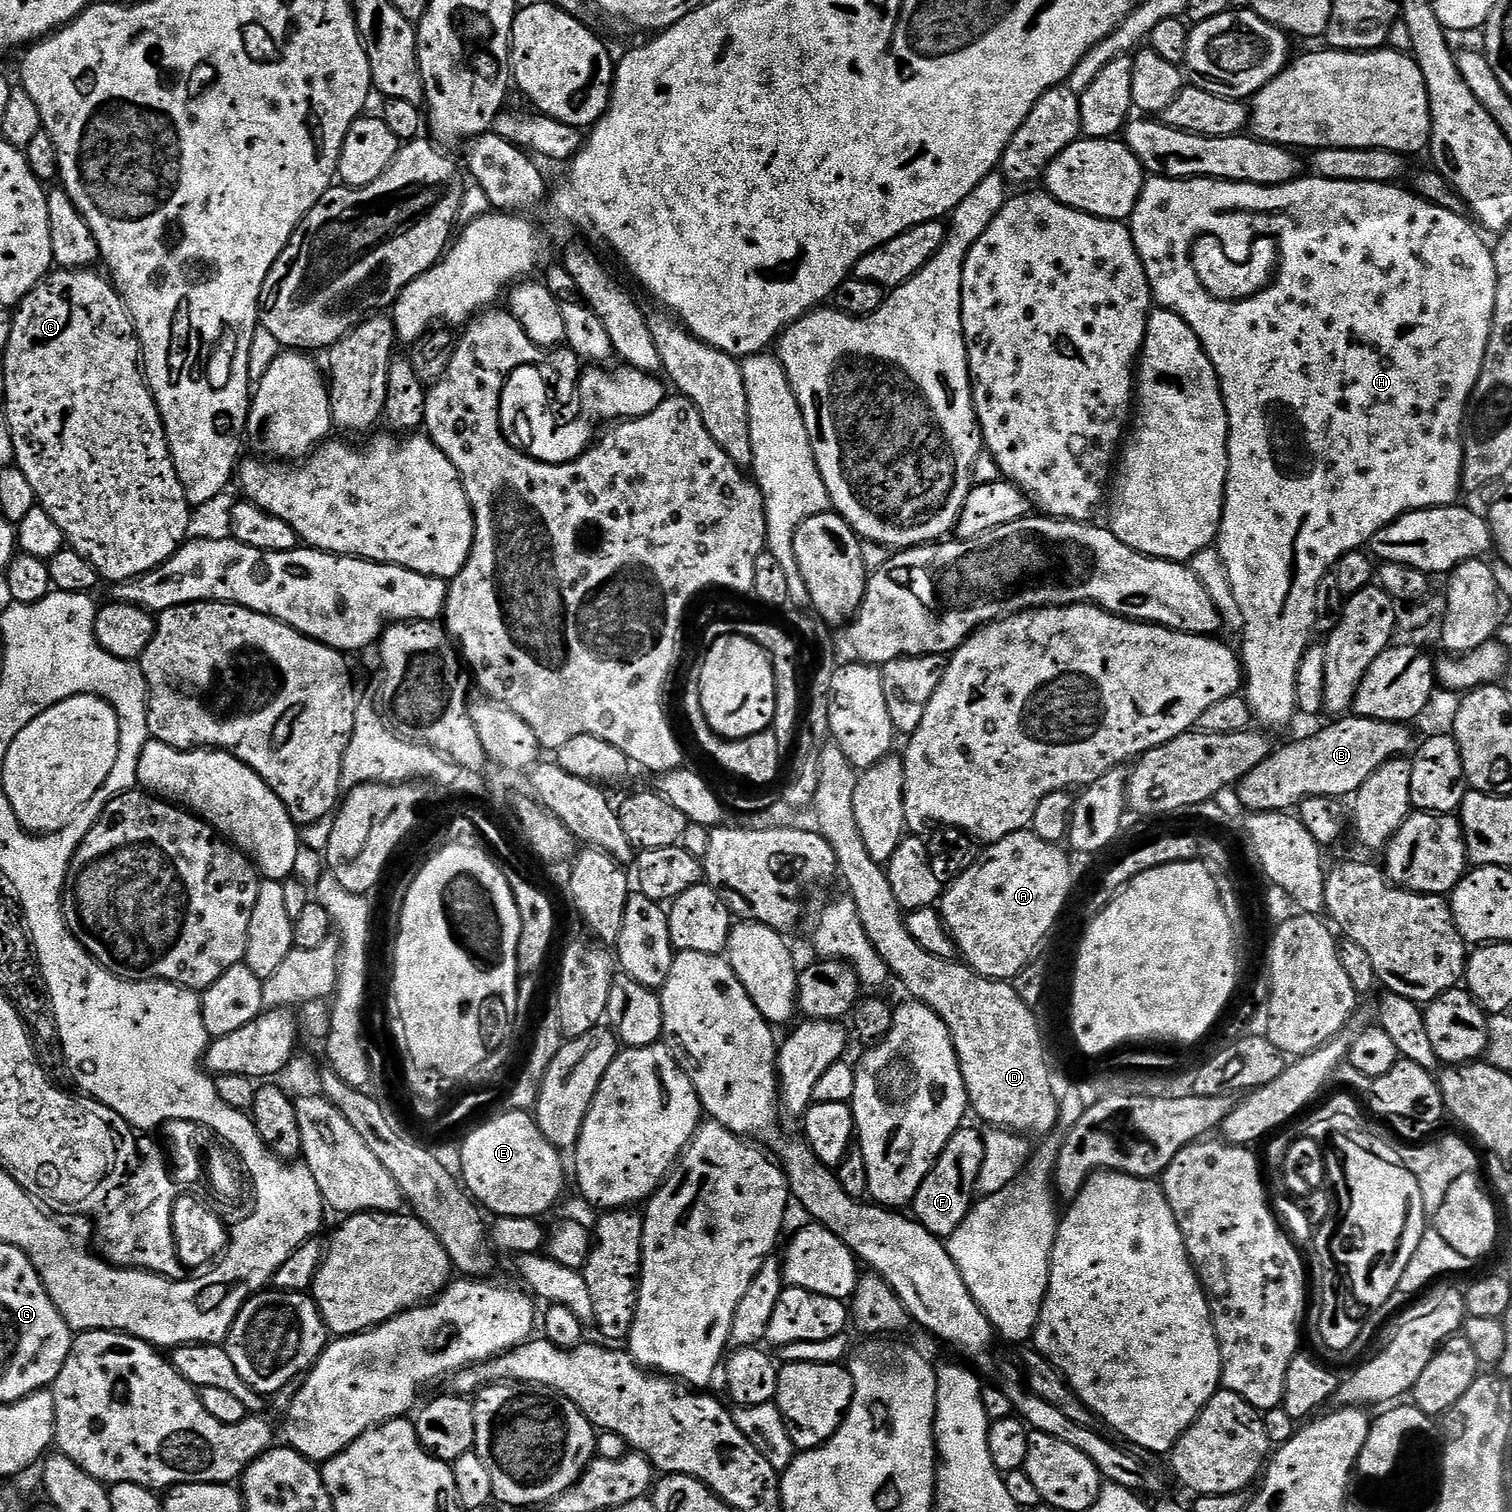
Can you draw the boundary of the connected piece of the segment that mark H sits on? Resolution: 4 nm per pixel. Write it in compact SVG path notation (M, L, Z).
M1312 174L1283 184L1282 186L1258 186L1257 184L1239 184L1233 180L1210 180L1207 178L1189 178L1187 180L1173 180L1170 176L1149 175L1144 181L1144 189L1136 209L1130 217L1132 241L1138 250L1138 258L1146 270L1148 285L1152 287L1152 299L1159 307L1168 308L1178 314L1194 330L1194 334L1202 342L1206 354L1220 379L1220 393L1226 406L1228 415L1228 481L1224 487L1224 517L1220 523L1218 537L1218 551L1222 562L1228 567L1230 586L1234 590L1234 598L1242 610L1244 626L1244 652L1242 651L1242 672L1246 677L1242 692L1252 707L1253 717L1265 724L1263 727L1284 728L1292 720L1292 715L1297 715L1296 704L1296 672L1303 660L1304 652L1313 643L1314 629L1316 626L1316 591L1322 578L1335 569L1336 563L1343 559L1347 552L1363 549L1371 541L1373 534L1382 530L1390 522L1394 522L1404 512L1413 512L1419 508L1442 508L1457 503L1456 495L1462 492L1460 479L1464 465L1464 441L1462 429L1464 417L1468 407L1468 400L1472 396L1474 386L1478 382L1478 374L1482 370L1482 362L1486 358L1486 346L1490 342L1490 330L1494 318L1494 294L1496 293L1496 271L1492 248L1487 244L1478 231L1475 223L1467 224L1459 212L1451 212L1437 204L1426 202L1407 187L1396 188L1395 183L1375 184L1374 182L1338 182L1337 180L1324 180Z

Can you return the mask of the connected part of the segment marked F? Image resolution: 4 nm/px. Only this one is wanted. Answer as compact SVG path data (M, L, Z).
M962 1126L952 1135L950 1142L942 1150L942 1154L934 1162L930 1174L918 1186L918 1194L910 1205L915 1219L919 1220L930 1234L947 1238L962 1226L972 1209L974 1197L977 1195L975 1183L978 1182L979 1171L984 1158L984 1137L981 1129Z

